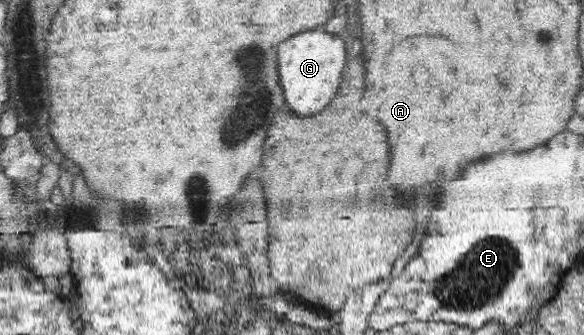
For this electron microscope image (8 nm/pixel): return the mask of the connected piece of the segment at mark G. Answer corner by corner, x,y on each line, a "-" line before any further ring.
320,28
279,44
279,84
295,116
315,116
335,98
344,76
346,56
343,38

